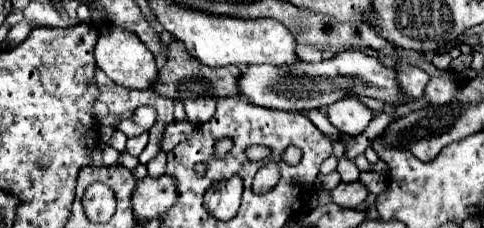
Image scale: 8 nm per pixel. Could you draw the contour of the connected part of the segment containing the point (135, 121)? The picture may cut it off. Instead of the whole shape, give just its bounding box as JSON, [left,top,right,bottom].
[117,106,157,138]

